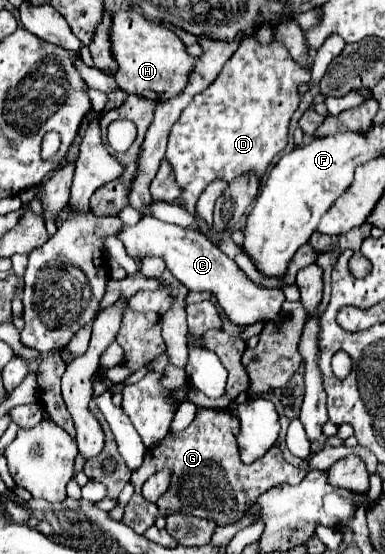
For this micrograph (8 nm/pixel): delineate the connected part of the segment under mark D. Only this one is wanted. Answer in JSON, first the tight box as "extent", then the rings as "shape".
{"extent":[166,36,310,214],"shape":[[[256,36],[244,38],[244,42],[238,46],[232,58],[224,64],[216,80],[204,92],[200,92],[192,100],[192,104],[184,108],[180,120],[170,130],[166,158],[174,168],[176,182],[182,186],[180,200],[184,202],[186,210],[196,214],[194,210],[196,200],[212,180],[218,180],[218,178],[232,180],[238,174],[244,174],[250,170],[256,170],[260,176],[264,176],[272,158],[286,148],[288,124],[300,102],[298,86],[308,80],[310,80],[310,68],[296,64],[288,48],[276,38],[270,44],[258,42]]]}

